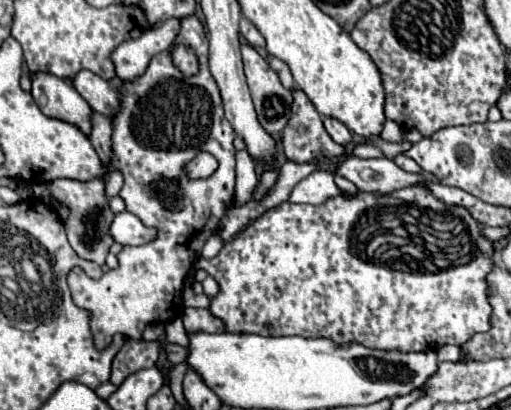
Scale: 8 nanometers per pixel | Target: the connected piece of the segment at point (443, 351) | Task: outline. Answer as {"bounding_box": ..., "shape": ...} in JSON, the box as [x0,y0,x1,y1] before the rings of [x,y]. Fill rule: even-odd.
{"bounding_box":[436,344,460,362],"shape":[[[444,344],[436,348],[436,356],[438,360],[448,360],[448,362],[458,362],[460,360],[460,348],[452,346],[452,344]]]}

